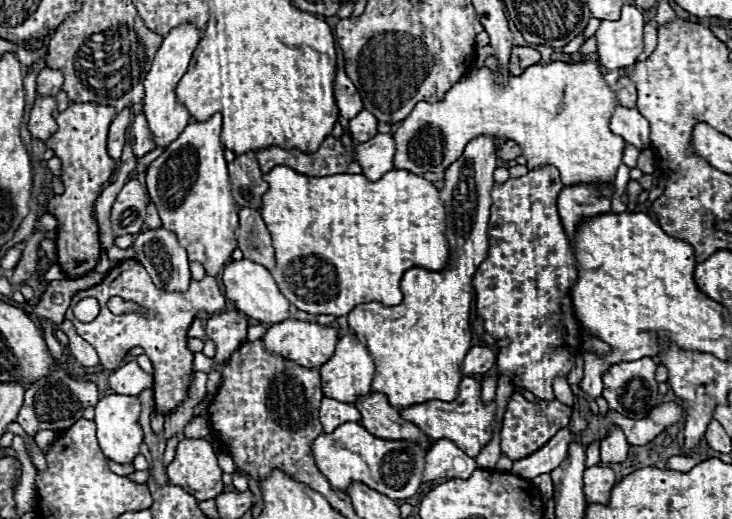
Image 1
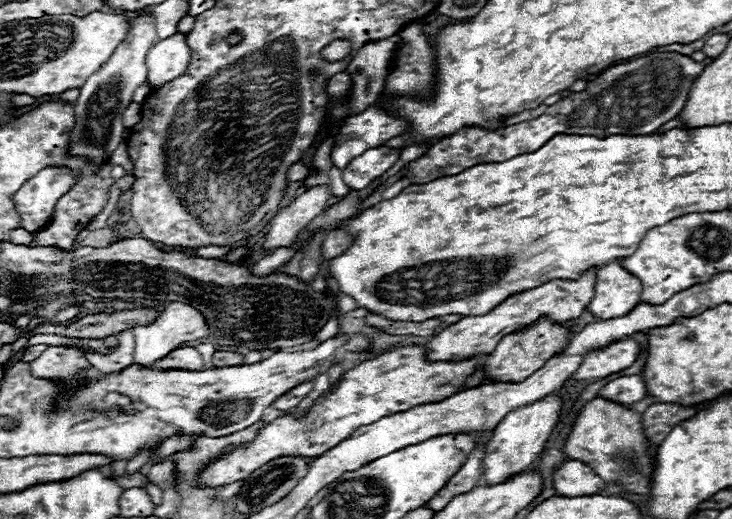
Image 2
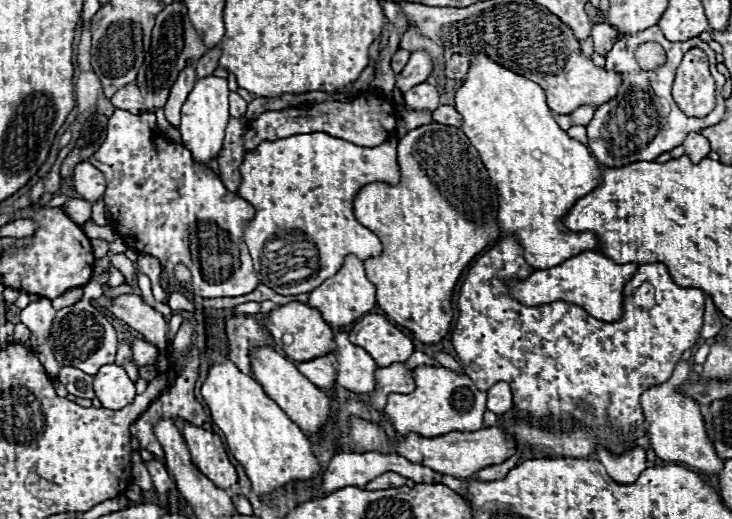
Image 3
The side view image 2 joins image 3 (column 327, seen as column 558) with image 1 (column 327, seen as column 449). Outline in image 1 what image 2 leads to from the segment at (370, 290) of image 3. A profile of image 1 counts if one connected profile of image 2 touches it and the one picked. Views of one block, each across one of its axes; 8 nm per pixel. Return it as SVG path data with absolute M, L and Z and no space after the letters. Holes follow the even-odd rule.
M284 320L278 324L272 324L266 334L260 338L264 342L264 348L270 354L280 354L284 360L292 360L304 368L320 368L328 358L334 354L334 346L338 342L338 334L334 328L314 322L300 322L300 320Z

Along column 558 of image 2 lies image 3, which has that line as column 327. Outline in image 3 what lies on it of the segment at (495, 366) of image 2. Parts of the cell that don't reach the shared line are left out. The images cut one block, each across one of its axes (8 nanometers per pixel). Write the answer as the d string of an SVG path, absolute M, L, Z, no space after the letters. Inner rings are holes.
M302 302L280 304L278 308L268 312L268 316L264 318L264 326L270 330L276 348L280 348L294 362L306 362L306 360L312 360L312 358L318 358L336 350L332 328L322 320L322 314L316 308L310 308L308 304L302 304ZM284 334L292 334L294 342L286 346L282 342Z

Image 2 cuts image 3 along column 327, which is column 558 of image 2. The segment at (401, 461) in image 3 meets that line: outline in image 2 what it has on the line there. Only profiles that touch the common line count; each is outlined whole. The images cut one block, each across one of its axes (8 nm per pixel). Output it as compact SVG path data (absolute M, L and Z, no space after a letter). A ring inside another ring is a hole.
M566 460L552 474L554 488L560 496L592 496L604 490L604 480L586 464L578 460Z

